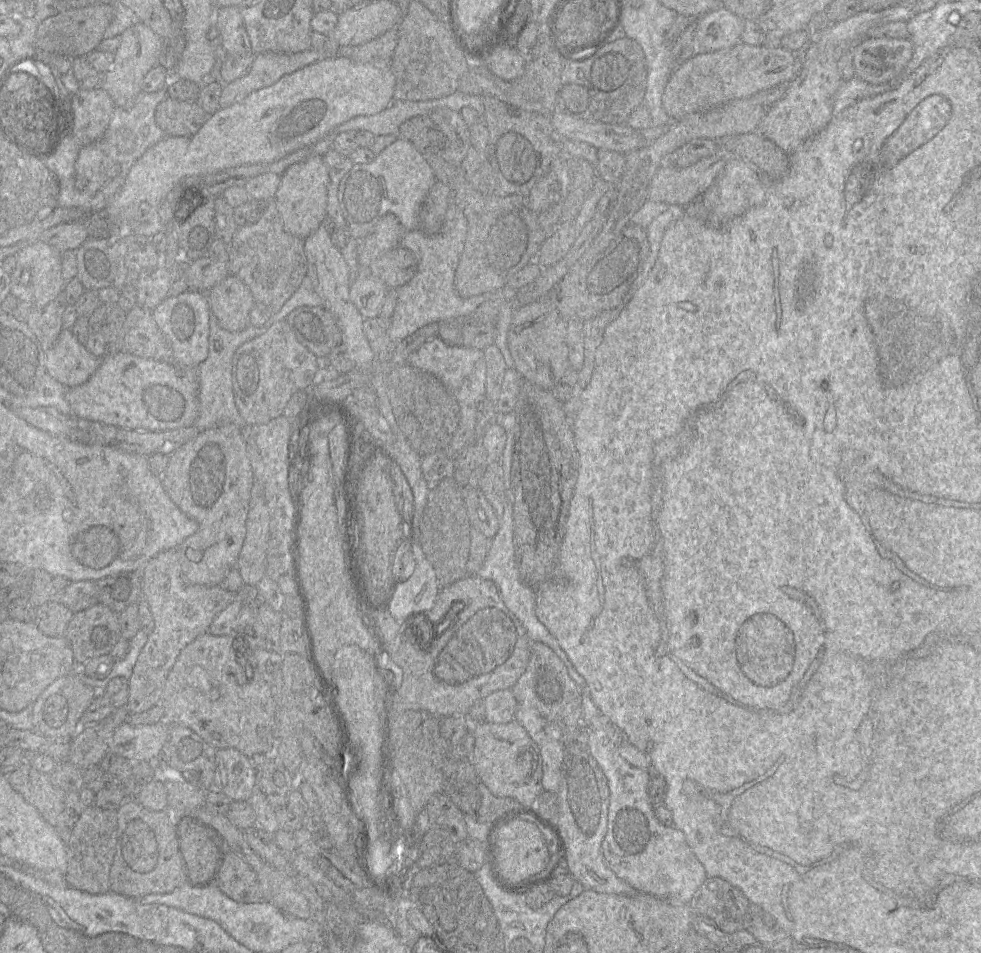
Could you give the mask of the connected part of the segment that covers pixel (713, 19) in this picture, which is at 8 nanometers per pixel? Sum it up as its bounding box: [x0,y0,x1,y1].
[695,5,744,52]

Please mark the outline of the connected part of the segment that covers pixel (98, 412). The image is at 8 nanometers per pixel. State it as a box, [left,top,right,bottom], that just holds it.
[65,351,199,431]

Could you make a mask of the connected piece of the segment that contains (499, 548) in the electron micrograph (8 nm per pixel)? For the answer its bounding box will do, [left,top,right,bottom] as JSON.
[476,491,587,694]

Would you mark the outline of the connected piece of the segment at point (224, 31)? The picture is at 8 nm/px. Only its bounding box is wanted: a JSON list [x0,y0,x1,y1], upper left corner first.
[214,6,252,55]

